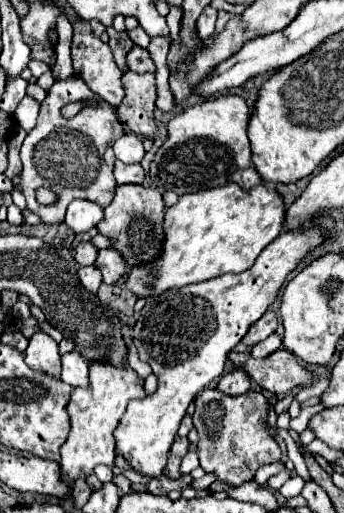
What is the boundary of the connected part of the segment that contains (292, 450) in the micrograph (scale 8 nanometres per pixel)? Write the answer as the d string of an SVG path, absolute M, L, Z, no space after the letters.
M278 429L278 431L280 431L280 435L282 435L282 439L286 444L288 458L294 463L297 474L302 477L305 482L311 481L312 478L309 474L305 459L290 433L284 431L284 429Z

